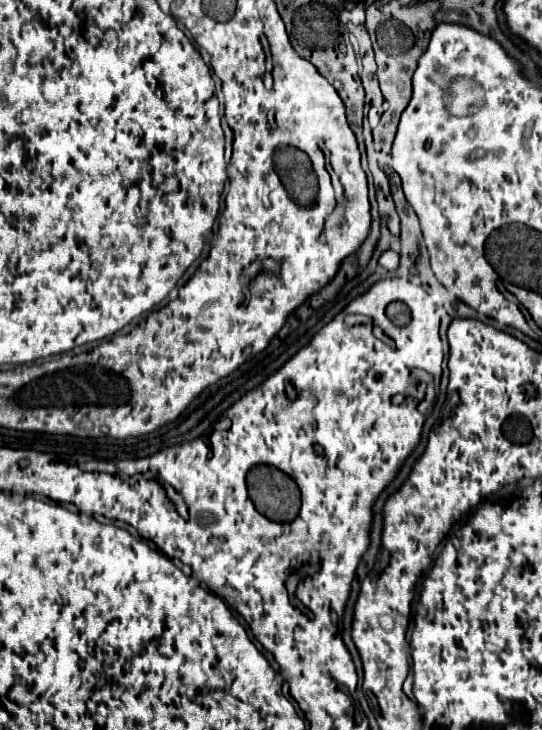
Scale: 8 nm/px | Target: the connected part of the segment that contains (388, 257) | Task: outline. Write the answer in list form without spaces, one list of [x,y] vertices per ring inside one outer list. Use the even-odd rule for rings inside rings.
[[[386,250],[380,258],[378,258],[378,264],[382,266],[382,268],[386,268],[386,270],[396,270],[398,268],[398,254],[396,252],[392,252],[392,250]]]

